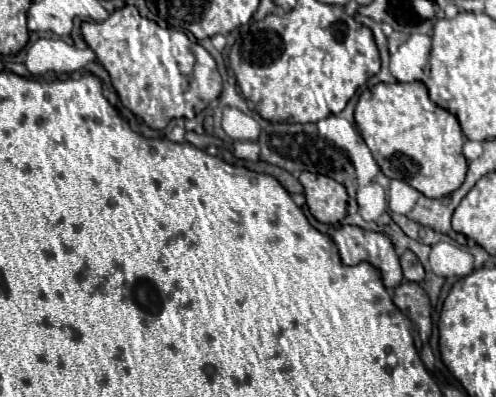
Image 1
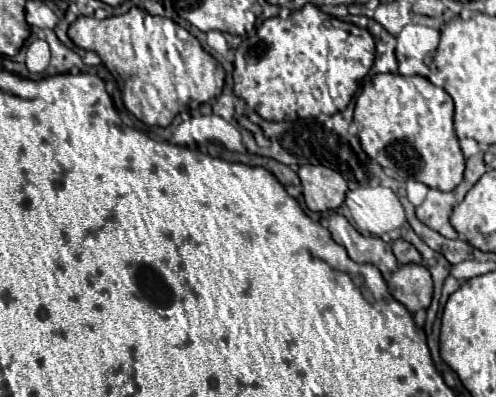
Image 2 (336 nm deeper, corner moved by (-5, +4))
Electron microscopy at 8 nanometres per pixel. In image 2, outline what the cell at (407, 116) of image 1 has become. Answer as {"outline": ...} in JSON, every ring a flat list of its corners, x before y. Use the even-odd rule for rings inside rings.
{"outline":[[399,73,375,75,369,83,363,85,363,91,357,97,353,121,359,129,357,135,363,151,371,159,375,159,383,169,391,169,397,179,405,179,405,181,415,179,439,191,451,191,463,181,465,157,461,153,459,139,453,129,453,101,443,89,435,87,429,79,419,75,407,79]]}

